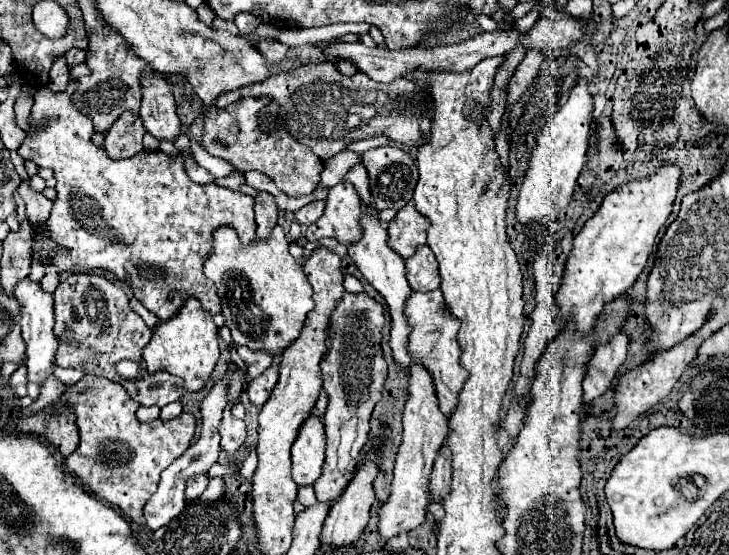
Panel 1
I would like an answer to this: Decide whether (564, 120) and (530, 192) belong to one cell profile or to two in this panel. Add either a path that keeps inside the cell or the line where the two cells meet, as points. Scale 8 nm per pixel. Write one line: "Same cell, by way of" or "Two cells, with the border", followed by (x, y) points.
Same cell, by way of (556, 147), (538, 172)

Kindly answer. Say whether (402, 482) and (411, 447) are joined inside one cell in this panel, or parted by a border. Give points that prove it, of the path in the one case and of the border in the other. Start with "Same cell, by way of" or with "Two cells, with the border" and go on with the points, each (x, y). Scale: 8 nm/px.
Same cell, by way of (415, 467)

